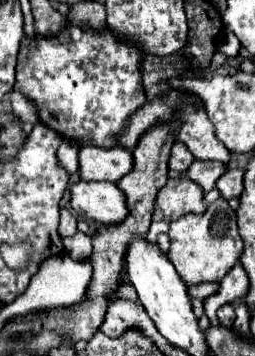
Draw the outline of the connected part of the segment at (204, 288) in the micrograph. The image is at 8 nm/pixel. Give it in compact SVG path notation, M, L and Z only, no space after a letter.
M201 284L201 286L191 286L191 288L189 288L189 294L191 294L193 298L205 300L205 298L213 296L217 290L219 290L219 284Z

